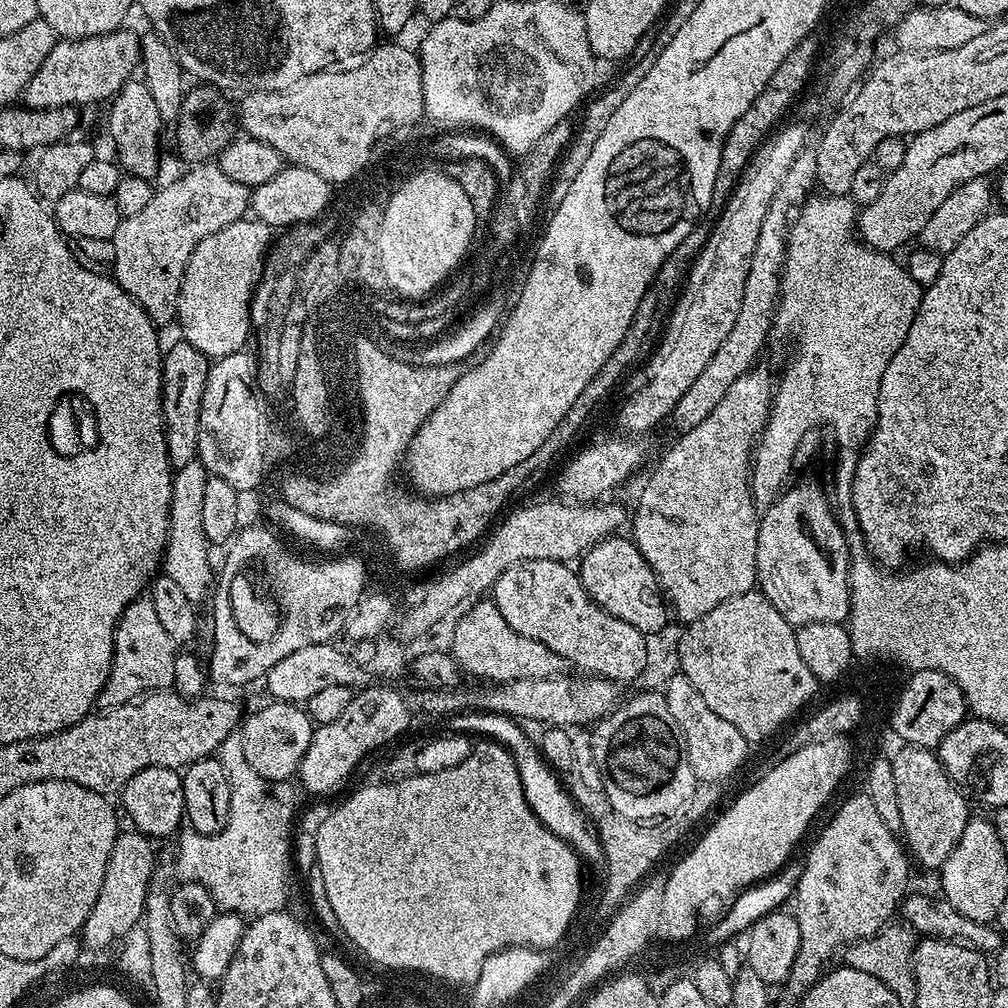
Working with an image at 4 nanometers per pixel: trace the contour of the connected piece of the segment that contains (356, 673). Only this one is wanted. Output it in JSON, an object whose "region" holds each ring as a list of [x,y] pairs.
{"region":[[[335,643],[310,644],[302,646],[302,650],[294,650],[294,654],[286,654],[286,658],[278,661],[269,670],[266,683],[273,701],[303,705],[314,694],[319,694],[329,686],[346,686],[359,690],[369,683],[365,665],[354,662],[347,651],[335,648]]]}

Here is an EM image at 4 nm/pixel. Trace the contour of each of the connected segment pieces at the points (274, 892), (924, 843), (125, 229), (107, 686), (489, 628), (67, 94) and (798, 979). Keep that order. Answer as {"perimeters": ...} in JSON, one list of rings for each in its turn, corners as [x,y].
{"perimeters":[[[[239,734],[223,740],[218,758],[230,782],[230,818],[226,818],[223,830],[212,836],[191,830],[179,833],[175,841],[179,879],[201,883],[213,896],[217,909],[228,914],[255,918],[285,911],[290,899],[288,864],[290,868],[290,845],[294,840],[294,821],[298,816],[297,789],[292,789],[289,781],[267,780],[262,778],[262,774],[257,774],[250,767],[250,762],[246,762]]],[[[911,746],[901,749],[897,756],[891,757],[891,761],[894,790],[898,794],[898,811],[902,814],[902,840],[915,863],[917,860],[924,868],[938,870],[946,862],[950,850],[954,850],[958,838],[962,838],[962,830],[966,830],[970,819],[969,801],[946,774],[935,751]]],[[[205,162],[193,163],[188,169],[189,172],[181,174],[177,180],[164,184],[153,191],[149,204],[139,214],[130,214],[123,217],[114,230],[112,241],[114,242],[114,262],[110,272],[116,283],[122,286],[142,310],[146,310],[152,323],[157,326],[173,323],[176,320],[176,311],[180,301],[180,287],[182,278],[186,274],[186,266],[190,262],[190,254],[210,234],[230,226],[235,220],[245,219],[250,208],[250,190],[242,186],[242,182],[236,182],[227,174],[222,174],[219,163]]],[[[144,594],[131,600],[116,623],[112,665],[96,699],[96,708],[103,710],[131,704],[147,693],[171,689],[174,684],[174,660],[177,653],[178,645],[172,641],[170,634],[166,634],[162,622],[158,622],[154,602]]],[[[480,598],[471,605],[472,609],[461,618],[452,632],[452,657],[465,673],[481,676],[484,682],[503,682],[521,680],[522,678],[546,678],[558,676],[562,672],[562,661],[542,642],[534,642],[534,638],[526,638],[526,634],[518,634],[502,618],[498,606],[491,598]]],[[[117,30],[104,36],[90,36],[81,40],[57,39],[55,46],[46,54],[42,66],[30,78],[24,88],[23,103],[29,108],[61,108],[100,104],[111,101],[127,80],[133,79],[141,63],[141,37],[132,32]]],[[[866,794],[859,795],[850,797],[829,818],[828,825],[821,830],[820,837],[813,842],[808,857],[803,857],[802,860],[804,869],[794,893],[794,903],[796,902],[794,915],[798,922],[800,949],[798,958],[794,958],[794,966],[786,981],[786,989],[788,988],[793,998],[799,998],[811,990],[824,975],[829,967],[828,959],[836,951],[837,955],[855,940],[864,940],[867,936],[874,936],[885,927],[897,915],[900,902],[910,888],[908,885],[909,853],[897,835],[882,822],[878,810],[874,807],[874,802],[870,802]]]]}

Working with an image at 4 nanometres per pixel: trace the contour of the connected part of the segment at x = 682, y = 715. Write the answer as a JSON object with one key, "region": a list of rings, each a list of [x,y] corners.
{"region":[[[675,674],[668,680],[668,688],[663,689],[666,706],[670,706],[670,715],[674,718],[677,733],[682,734],[684,756],[690,762],[690,770],[694,770],[697,781],[714,783],[724,782],[727,776],[732,776],[744,764],[748,756],[750,742],[726,718],[718,718],[709,704],[698,694],[694,682],[682,674]]]}

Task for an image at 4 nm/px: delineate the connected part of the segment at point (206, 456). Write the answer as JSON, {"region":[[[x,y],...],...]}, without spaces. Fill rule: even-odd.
{"region":[[[241,350],[234,354],[226,354],[213,359],[208,369],[208,377],[206,378],[206,394],[202,394],[202,414],[198,418],[198,459],[202,466],[205,467],[209,476],[223,478],[226,482],[230,482],[230,486],[234,486],[236,491],[241,494],[247,494],[247,492],[255,493],[266,475],[266,432],[262,427],[262,396],[256,384],[256,365],[257,359],[255,355],[248,350]]]}

